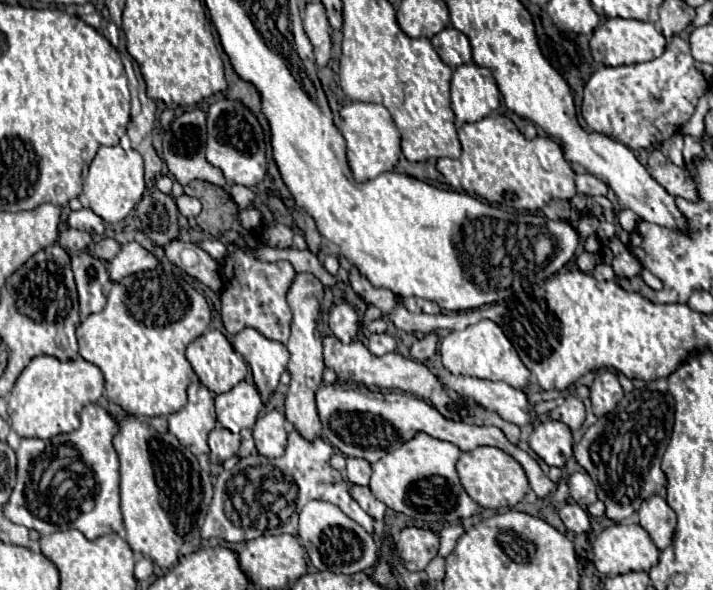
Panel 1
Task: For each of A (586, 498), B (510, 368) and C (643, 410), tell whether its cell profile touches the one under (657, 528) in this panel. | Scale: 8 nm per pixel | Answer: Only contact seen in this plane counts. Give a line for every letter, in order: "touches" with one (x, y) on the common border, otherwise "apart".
A: apart
B: apart
C: touches (644, 500)

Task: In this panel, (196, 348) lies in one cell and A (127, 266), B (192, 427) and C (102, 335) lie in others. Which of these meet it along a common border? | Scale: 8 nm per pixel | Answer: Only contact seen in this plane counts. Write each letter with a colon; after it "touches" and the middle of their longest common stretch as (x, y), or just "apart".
A: apart
B: touches (204, 386)
C: touches (186, 348)

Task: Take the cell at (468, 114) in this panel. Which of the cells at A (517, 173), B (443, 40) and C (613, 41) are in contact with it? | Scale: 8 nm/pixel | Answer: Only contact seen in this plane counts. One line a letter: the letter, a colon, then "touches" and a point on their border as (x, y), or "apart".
A: touches (477, 120)
B: touches (463, 64)
C: apart

